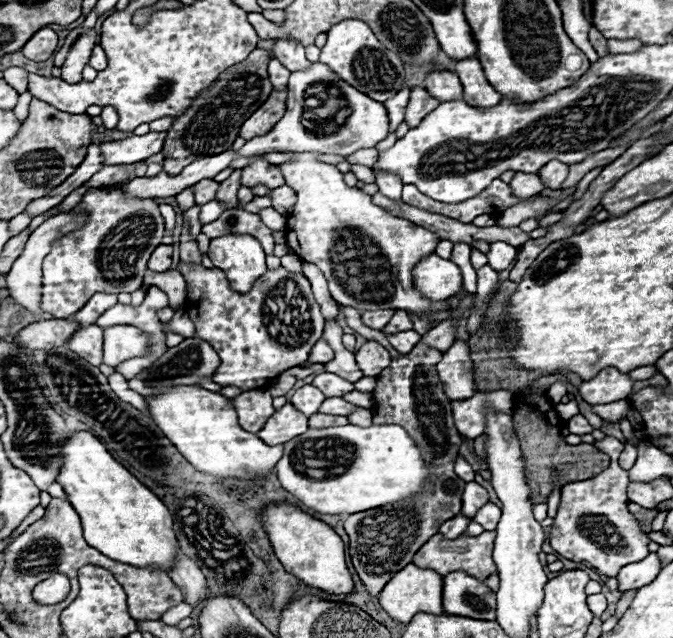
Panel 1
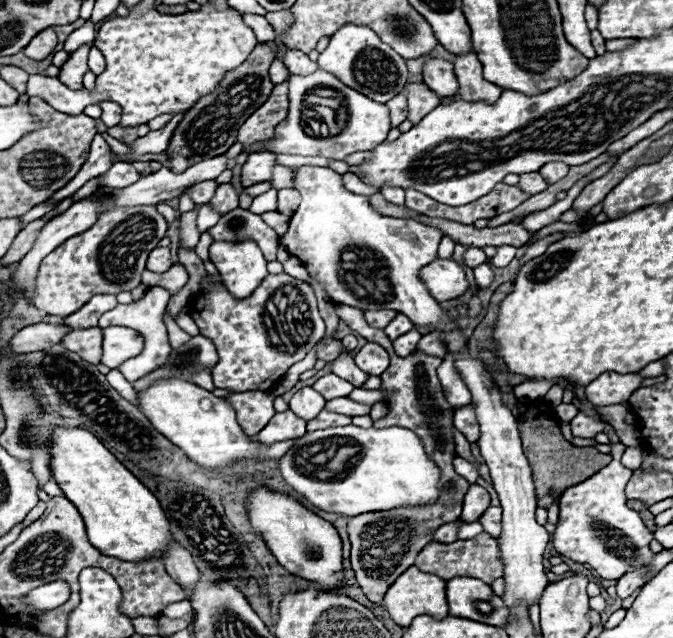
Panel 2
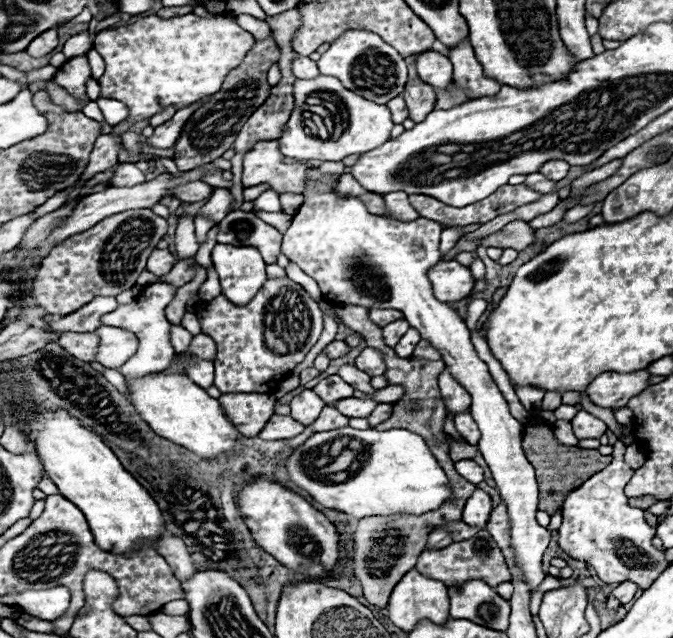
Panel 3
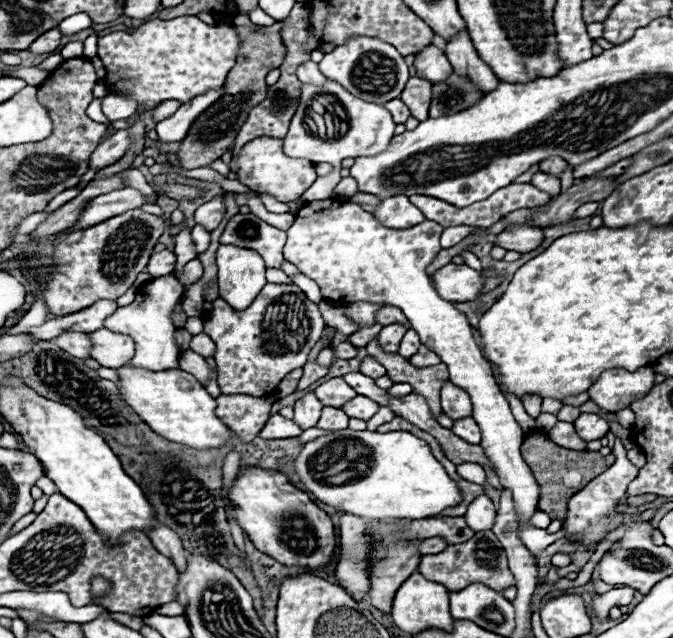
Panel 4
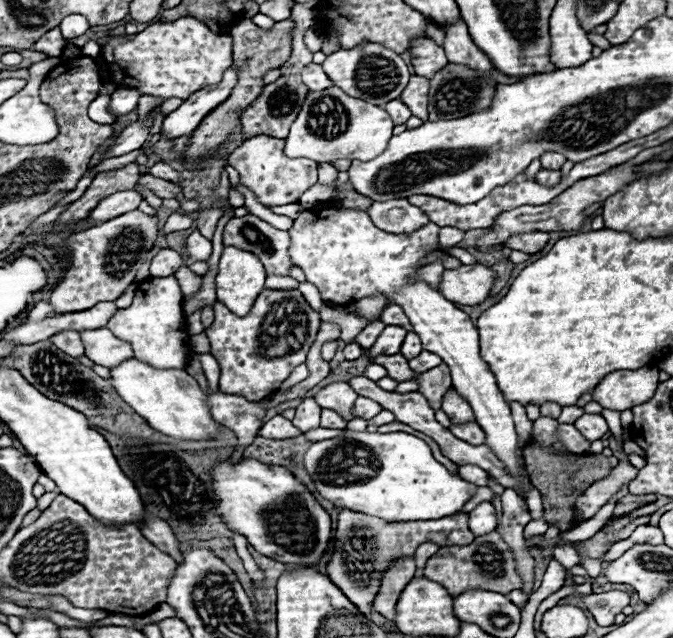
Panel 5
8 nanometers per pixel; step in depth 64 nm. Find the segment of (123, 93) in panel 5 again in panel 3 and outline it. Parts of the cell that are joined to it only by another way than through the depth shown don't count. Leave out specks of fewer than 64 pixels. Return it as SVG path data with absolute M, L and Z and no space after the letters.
M98 98L98 106L100 106L102 114L104 114L104 120L106 120L110 126L120 124L120 122L126 120L126 116L128 116L128 108L126 108L122 102L114 100L114 98Z

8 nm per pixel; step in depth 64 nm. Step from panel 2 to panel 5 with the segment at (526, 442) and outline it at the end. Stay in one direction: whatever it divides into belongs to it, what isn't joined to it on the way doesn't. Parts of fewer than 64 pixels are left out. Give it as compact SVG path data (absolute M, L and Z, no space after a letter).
M530 442L524 448L522 456L524 456L526 472L532 480L532 484L542 494L544 518L548 520L548 524L556 524L562 532L574 528L574 524L572 524L574 500L590 484L594 484L594 480L600 480L602 476L606 476L606 472L610 472L610 468L614 464L618 464L616 456L602 456L602 454L564 454L564 456L560 456L558 452L548 452L548 448L544 448L538 442Z

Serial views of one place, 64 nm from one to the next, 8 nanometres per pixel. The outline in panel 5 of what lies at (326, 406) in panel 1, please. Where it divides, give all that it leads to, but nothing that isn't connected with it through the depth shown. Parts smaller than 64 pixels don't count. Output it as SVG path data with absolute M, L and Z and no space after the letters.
M358 396L356 402L354 402L354 408L352 408L354 416L364 418L364 420L370 420L370 416L376 416L380 410L382 410L380 404L376 404L374 400L364 398L364 396Z

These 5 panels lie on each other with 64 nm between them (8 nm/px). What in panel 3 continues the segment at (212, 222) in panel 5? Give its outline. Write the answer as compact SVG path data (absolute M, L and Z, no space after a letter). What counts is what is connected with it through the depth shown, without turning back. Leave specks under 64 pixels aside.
M216 188L214 194L210 196L210 200L200 208L198 214L206 212L206 216L210 216L212 220L222 220L222 216L226 216L226 212L230 212L234 206L234 198L230 194L228 188Z

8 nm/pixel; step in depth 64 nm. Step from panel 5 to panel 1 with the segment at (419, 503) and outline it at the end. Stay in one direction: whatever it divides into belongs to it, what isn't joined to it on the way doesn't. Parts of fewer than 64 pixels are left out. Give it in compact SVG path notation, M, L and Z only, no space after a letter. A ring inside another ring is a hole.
M346 424L332 428L308 428L302 436L292 438L284 444L284 456L276 464L276 476L284 490L292 492L304 506L320 514L340 514L348 516L354 512L364 512L378 508L382 504L394 504L414 492L422 490L422 478L426 478L426 468L422 454L406 430L398 424L372 424L368 428ZM318 440L342 440L344 444L354 446L352 462L338 476L326 476L322 480L312 480L306 472L300 470L306 458L316 458L318 450L314 444Z

